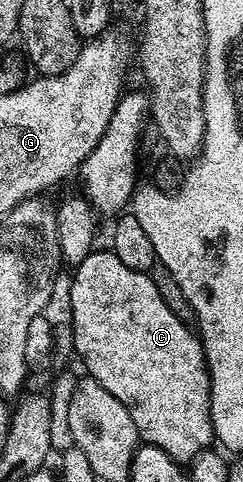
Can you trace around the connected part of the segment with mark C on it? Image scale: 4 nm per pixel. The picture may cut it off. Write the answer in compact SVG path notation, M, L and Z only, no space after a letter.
M94 251L90 255L86 255L86 259L82 259L82 263L75 266L71 279L75 356L79 360L84 360L84 365L88 368L85 369L87 376L93 377L98 383L102 383L102 387L106 387L106 391L110 391L110 395L114 395L114 399L118 399L118 403L122 403L122 407L126 407L126 411L130 411L130 419L134 419L134 427L138 427L138 435L143 444L153 445L162 451L166 451L166 455L170 455L170 459L175 461L181 463L192 462L199 453L203 453L214 441L212 436L212 412L210 411L210 395L212 392L210 391L210 379L208 378L208 364L204 358L203 341L193 332L185 318L174 315L174 311L170 311L170 307L164 302L164 297L158 291L156 284L153 283L151 276L148 273L130 271L130 267L126 267L126 263L122 263L122 259L118 259L116 253Z

